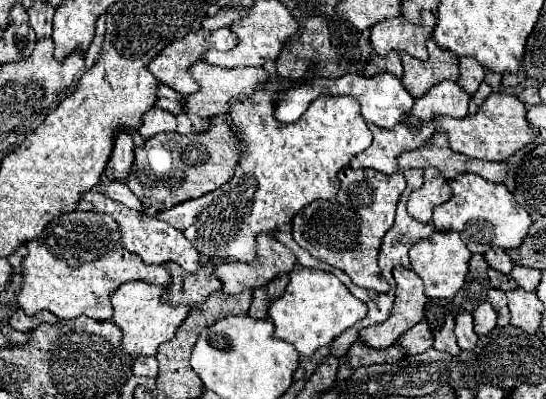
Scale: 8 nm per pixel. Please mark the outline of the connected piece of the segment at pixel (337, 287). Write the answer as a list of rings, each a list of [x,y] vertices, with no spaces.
[[[301,265],[291,273],[283,297],[271,301],[269,307],[269,319],[275,325],[275,335],[295,345],[295,349],[305,357],[311,357],[319,347],[329,345],[365,315],[367,305],[357,301],[337,277],[331,277],[331,273],[319,269],[305,269]]]

